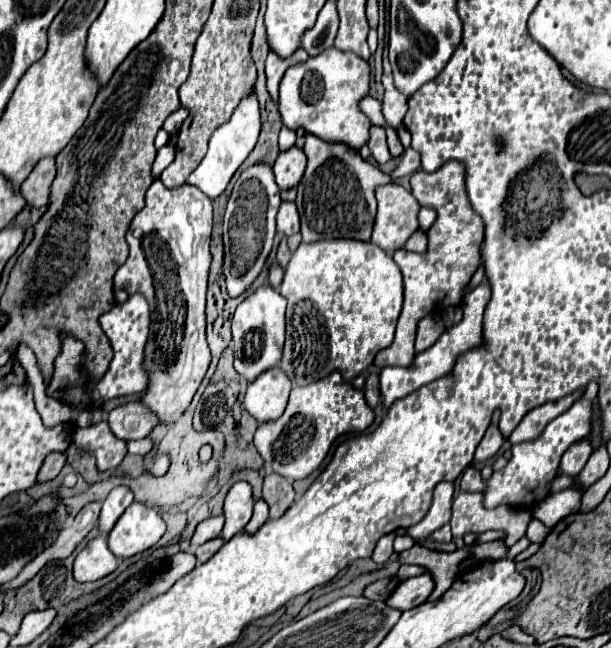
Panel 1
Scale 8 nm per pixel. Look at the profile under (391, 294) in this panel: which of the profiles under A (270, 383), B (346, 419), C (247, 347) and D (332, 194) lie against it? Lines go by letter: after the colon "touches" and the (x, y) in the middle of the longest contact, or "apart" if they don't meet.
A: touches (286, 374)
B: touches (324, 376)
C: touches (285, 324)
D: touches (336, 238)

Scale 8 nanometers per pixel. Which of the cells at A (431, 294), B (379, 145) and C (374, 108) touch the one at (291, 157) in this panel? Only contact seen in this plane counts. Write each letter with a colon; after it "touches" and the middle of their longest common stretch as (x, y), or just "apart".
A: apart
B: apart
C: apart

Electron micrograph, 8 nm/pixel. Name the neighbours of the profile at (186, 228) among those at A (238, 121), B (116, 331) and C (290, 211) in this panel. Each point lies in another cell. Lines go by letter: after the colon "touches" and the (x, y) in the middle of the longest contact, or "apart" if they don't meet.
A: touches (200, 190)
B: touches (147, 336)
C: apart

